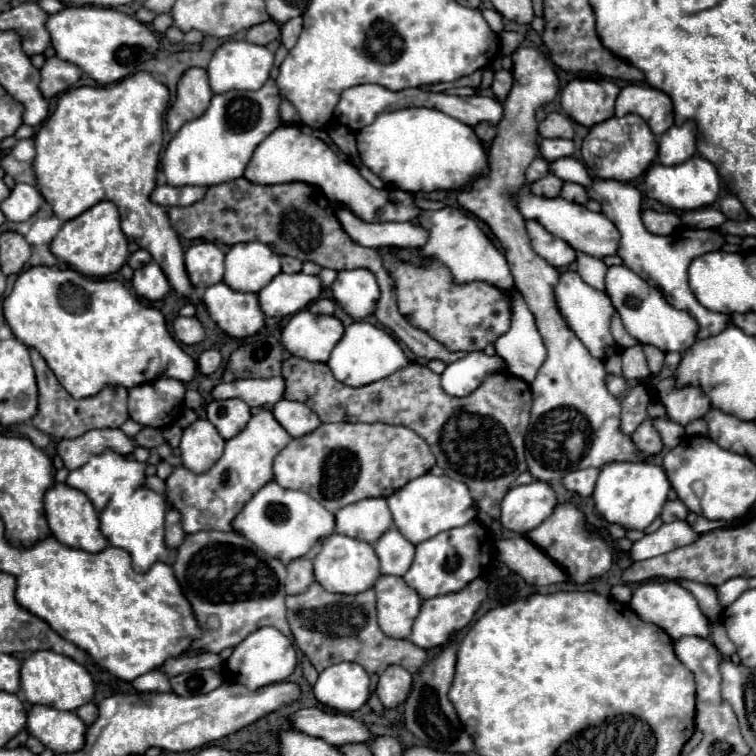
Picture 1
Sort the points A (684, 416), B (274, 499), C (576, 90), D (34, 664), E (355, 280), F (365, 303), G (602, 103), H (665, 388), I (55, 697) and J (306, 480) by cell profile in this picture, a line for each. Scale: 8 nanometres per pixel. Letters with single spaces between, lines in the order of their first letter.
A H
B
C G
D I
E F
J

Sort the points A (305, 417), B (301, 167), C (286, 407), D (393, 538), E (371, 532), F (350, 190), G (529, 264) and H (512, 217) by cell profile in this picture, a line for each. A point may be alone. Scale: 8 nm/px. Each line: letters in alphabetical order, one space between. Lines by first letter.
A C
B F
D
E
G H

